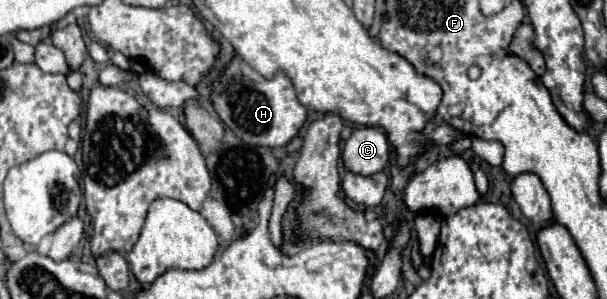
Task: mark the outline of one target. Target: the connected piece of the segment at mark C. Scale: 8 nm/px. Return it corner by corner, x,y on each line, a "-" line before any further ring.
360,126
346,140
344,166
350,172
370,176
374,172
384,170
390,158
390,144
384,130
376,126

